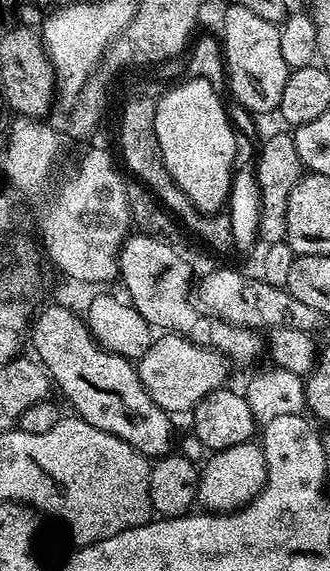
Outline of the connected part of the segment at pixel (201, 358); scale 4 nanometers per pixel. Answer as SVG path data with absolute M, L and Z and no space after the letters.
M160 334L153 339L152 345L139 358L136 373L150 398L162 411L191 413L206 394L217 392L228 381L229 361L221 352L202 344L196 344L179 334Z

